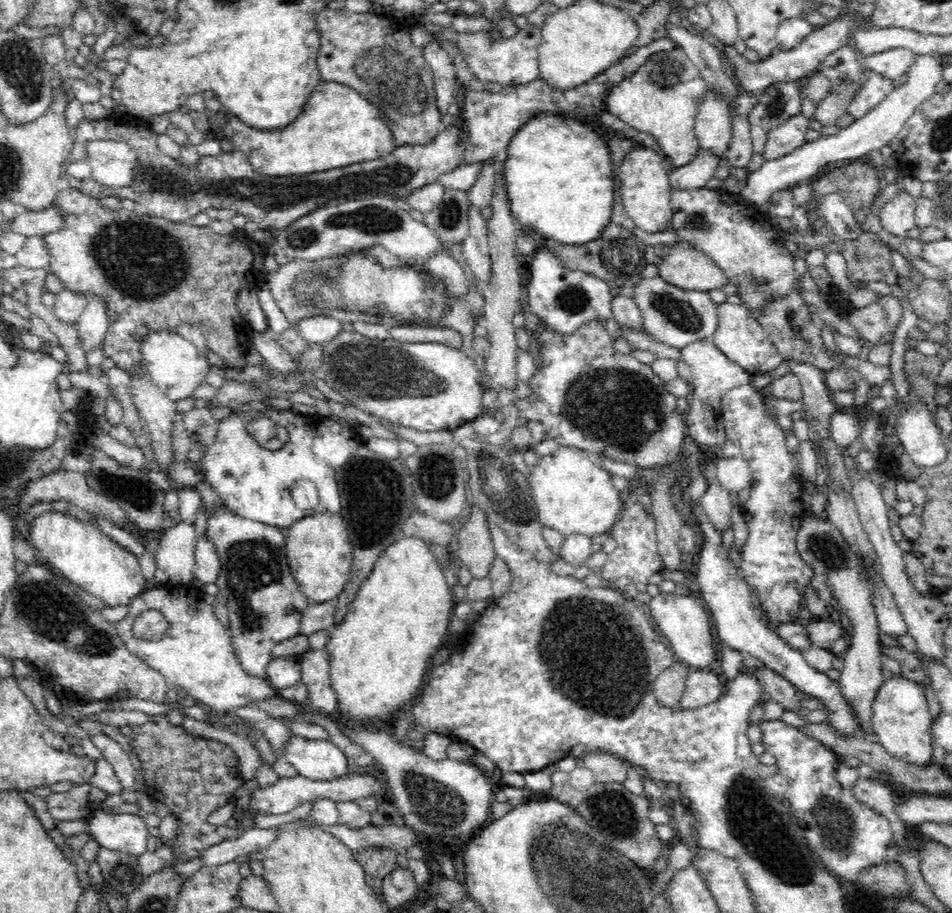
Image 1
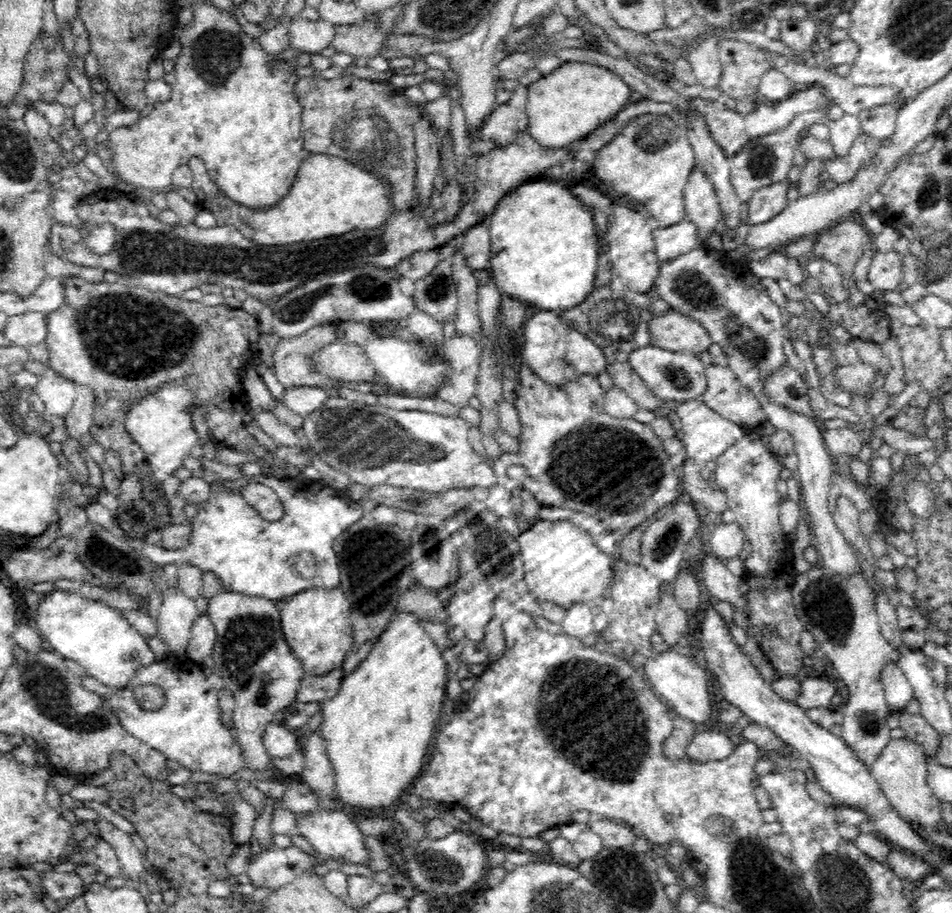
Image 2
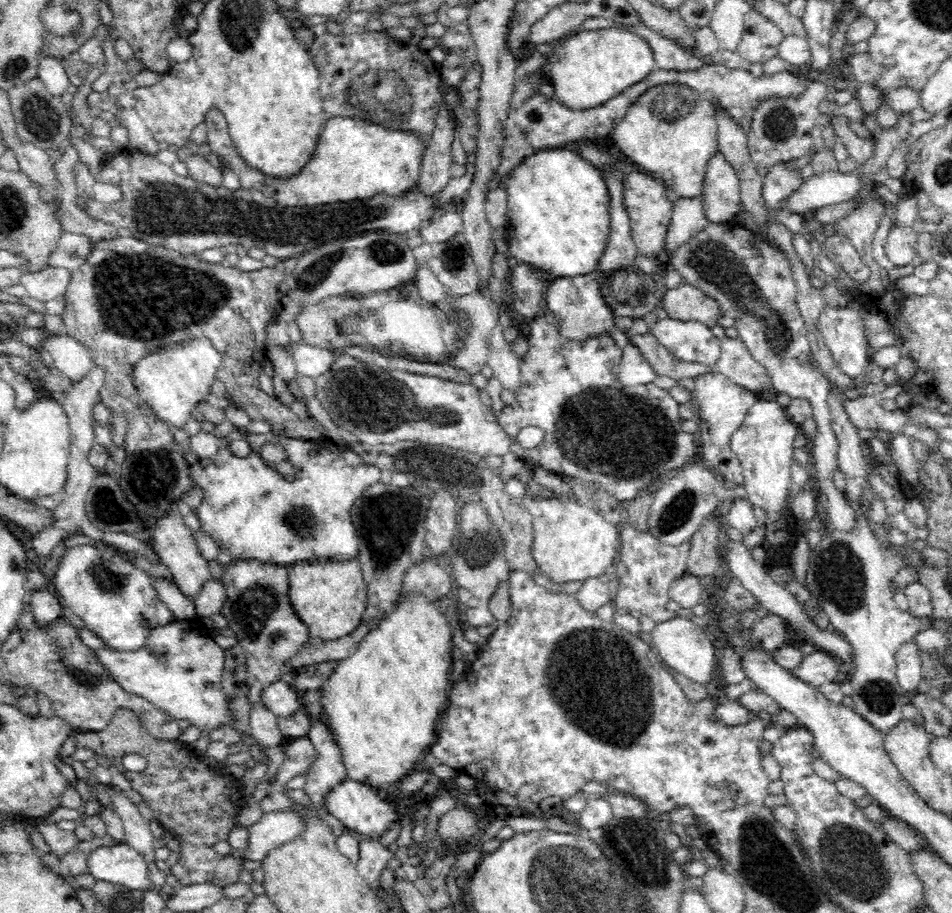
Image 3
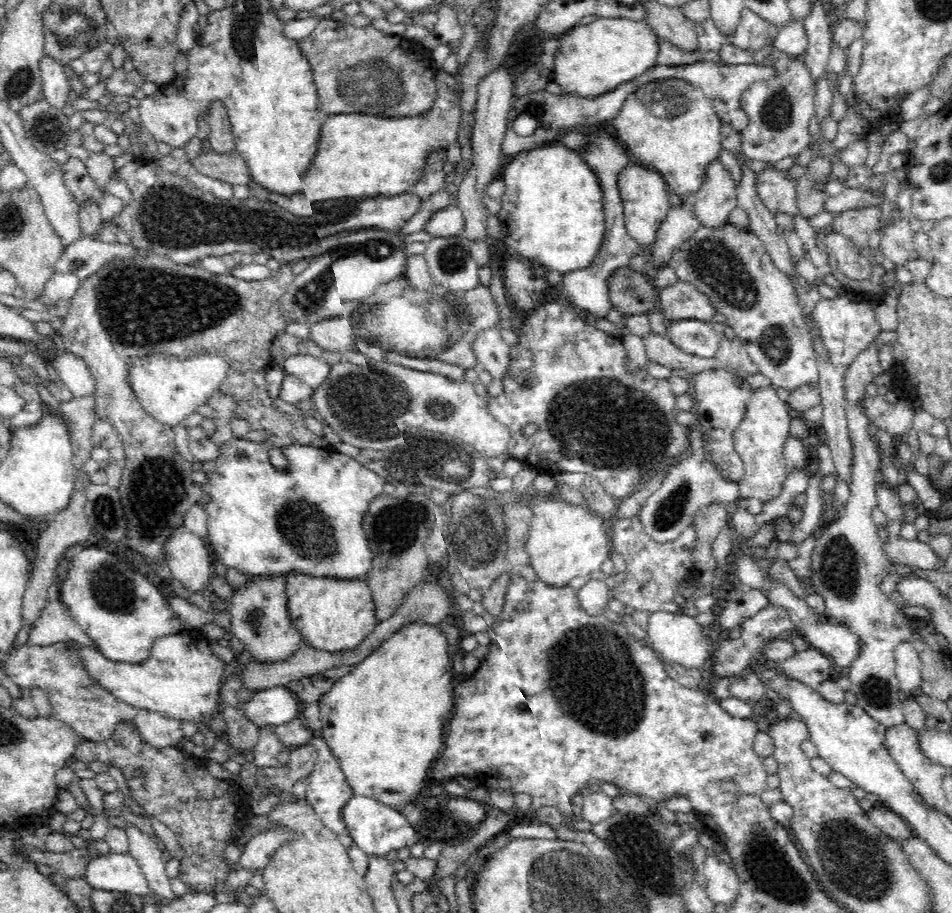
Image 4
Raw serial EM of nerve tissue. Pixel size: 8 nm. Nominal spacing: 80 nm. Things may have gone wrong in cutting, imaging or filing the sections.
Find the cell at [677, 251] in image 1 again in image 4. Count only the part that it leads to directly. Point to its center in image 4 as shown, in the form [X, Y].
[680, 301]

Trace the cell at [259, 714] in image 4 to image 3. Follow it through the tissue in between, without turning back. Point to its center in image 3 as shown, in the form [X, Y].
[281, 699]

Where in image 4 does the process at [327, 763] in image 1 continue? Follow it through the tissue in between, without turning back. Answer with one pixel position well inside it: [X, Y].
[376, 829]

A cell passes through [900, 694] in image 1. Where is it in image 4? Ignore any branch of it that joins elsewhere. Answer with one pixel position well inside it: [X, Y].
[935, 784]

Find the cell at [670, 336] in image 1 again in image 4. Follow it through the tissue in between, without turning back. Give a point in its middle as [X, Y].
[699, 338]

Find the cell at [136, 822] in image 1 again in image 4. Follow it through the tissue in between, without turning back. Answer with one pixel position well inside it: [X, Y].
[114, 872]

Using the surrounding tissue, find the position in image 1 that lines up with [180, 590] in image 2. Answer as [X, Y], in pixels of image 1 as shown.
[183, 518]

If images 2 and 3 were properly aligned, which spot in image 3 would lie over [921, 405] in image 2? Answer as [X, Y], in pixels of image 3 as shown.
[935, 377]

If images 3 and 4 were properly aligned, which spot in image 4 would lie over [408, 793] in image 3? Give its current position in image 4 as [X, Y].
[411, 800]

